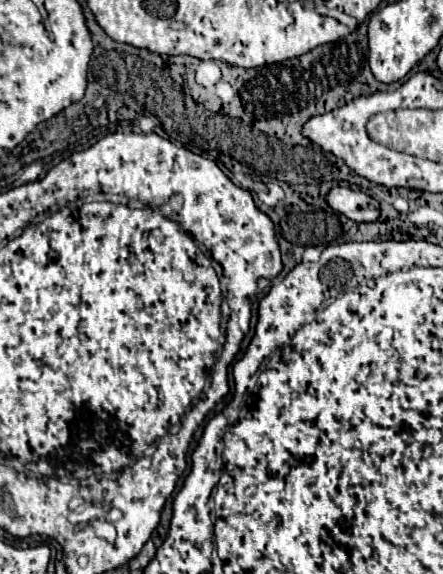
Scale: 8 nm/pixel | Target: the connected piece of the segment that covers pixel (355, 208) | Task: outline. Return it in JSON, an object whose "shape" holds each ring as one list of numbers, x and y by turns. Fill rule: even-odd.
{"shape":[[332,187,326,193,326,203,334,211,338,211,338,213,342,213,348,219,358,221,358,223,376,221,380,215,380,209,378,209,380,205,376,199,368,197,362,191,352,191,348,187]]}

